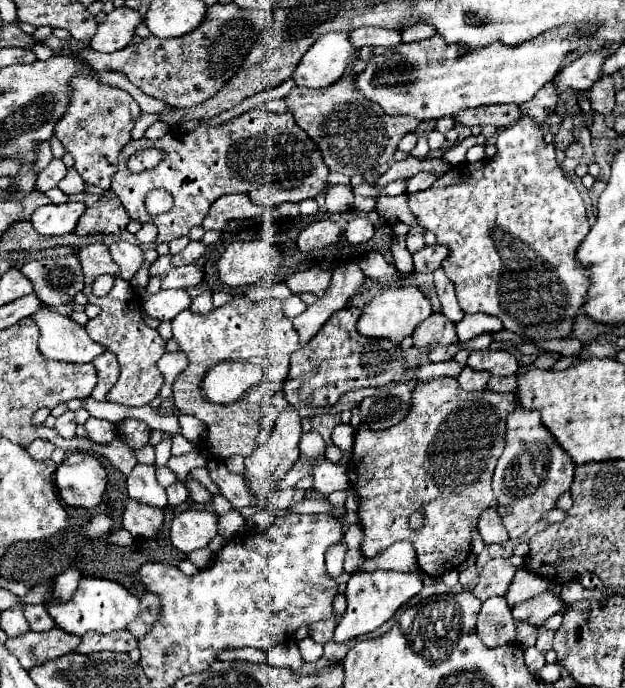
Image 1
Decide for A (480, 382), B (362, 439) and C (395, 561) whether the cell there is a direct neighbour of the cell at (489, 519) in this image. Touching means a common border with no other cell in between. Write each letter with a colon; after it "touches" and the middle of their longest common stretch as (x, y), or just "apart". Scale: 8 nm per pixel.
A: apart
B: touches (481, 515)
C: apart

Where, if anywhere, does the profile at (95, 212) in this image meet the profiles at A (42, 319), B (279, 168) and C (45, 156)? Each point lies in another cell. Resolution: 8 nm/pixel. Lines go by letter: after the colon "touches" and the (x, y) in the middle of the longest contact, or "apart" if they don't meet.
A: apart
B: touches (121, 202)
C: apart

